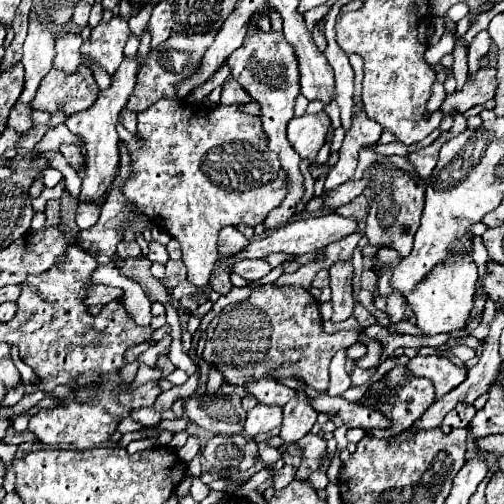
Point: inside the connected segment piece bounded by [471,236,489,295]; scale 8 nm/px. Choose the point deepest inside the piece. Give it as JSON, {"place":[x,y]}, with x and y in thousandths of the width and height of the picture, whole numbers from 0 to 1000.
{"place":[952,508]}

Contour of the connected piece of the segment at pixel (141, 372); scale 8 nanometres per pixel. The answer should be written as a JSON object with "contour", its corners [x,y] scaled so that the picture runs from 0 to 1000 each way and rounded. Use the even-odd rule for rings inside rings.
{"contour":[[[286,720],[276,726],[272,744],[264,756],[264,764],[280,764],[296,756],[308,756],[319,752],[319,736],[315,732],[302,732],[290,728]]]}

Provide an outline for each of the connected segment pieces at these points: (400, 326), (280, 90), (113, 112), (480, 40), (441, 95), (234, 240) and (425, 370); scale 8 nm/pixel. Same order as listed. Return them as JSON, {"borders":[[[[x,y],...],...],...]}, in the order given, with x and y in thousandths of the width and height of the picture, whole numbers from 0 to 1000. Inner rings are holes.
{"borders":[[[[794,637],[788,641],[778,641],[774,645],[774,653],[782,653],[790,661],[806,661],[806,663],[815,663],[815,665],[825,665],[825,667],[837,667],[835,655],[825,647],[817,645],[810,637]]],[[[510,58],[502,69],[494,69],[486,77],[486,85],[462,101],[450,117],[450,129],[458,137],[462,157],[494,185],[494,192],[502,200],[510,200],[522,216],[522,256],[534,268],[534,296],[546,300],[558,315],[562,335],[569,339],[569,391],[562,395],[562,403],[542,415],[530,435],[530,458],[542,458],[558,446],[565,446],[581,423],[585,423],[585,407],[593,403],[593,395],[601,391],[605,375],[601,375],[601,347],[593,339],[593,319],[597,312],[589,308],[589,300],[581,300],[577,284],[569,280],[569,244],[573,236],[581,236],[581,212],[585,212],[585,192],[593,188],[593,165],[589,165],[589,109],[581,109],[581,93],[573,93],[569,77],[562,73],[562,65],[550,62],[518,62]]],[[[264,113],[264,117],[244,117],[240,133],[220,149],[220,169],[216,177],[208,181],[196,181],[192,188],[192,204],[185,204],[185,212],[169,216],[169,220],[157,220],[153,228],[141,228],[129,248],[137,252],[141,264],[153,264],[169,276],[169,296],[173,296],[173,308],[169,308],[169,351],[165,351],[165,371],[161,371],[161,387],[157,387],[157,399],[192,399],[192,395],[204,395],[208,383],[212,383],[212,371],[220,367],[220,359],[228,353],[228,341],[232,337],[232,323],[236,323],[236,268],[232,268],[232,236],[236,236],[236,224],[240,216],[248,212],[264,173],[268,173],[268,153],[272,153],[272,141],[276,141],[276,117]]],[[[958,60],[946,67],[933,87],[927,101],[929,113],[929,155],[952,137],[952,121],[960,107],[970,99],[974,71],[966,60]]],[[[863,161],[857,169],[855,188],[847,202],[845,216],[851,224],[871,220],[875,204],[879,204],[885,192],[883,175],[877,165]]],[[[442,450],[435,458],[435,506],[454,510],[490,490],[494,474],[470,450]]],[[[851,704],[851,708],[819,708],[812,716],[812,732],[827,748],[847,748],[863,760],[863,780],[867,788],[879,788],[907,764],[915,764],[927,748],[923,728],[899,724],[891,712],[879,712],[871,704]]]]}

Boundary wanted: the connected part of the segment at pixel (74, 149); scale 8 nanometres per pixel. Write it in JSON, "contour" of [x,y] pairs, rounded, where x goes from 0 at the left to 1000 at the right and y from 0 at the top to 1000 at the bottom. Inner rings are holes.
{"contour":[[[125,288],[117,300],[121,300],[121,308],[137,319],[137,327],[149,331],[149,335],[153,335],[153,327],[165,319],[161,292],[153,292],[153,288]]]}

